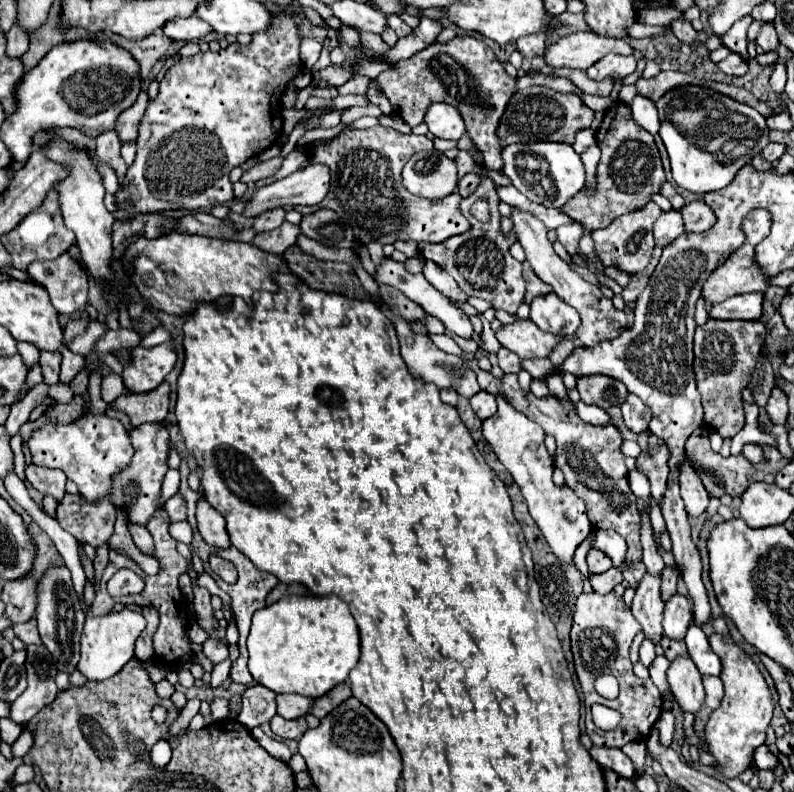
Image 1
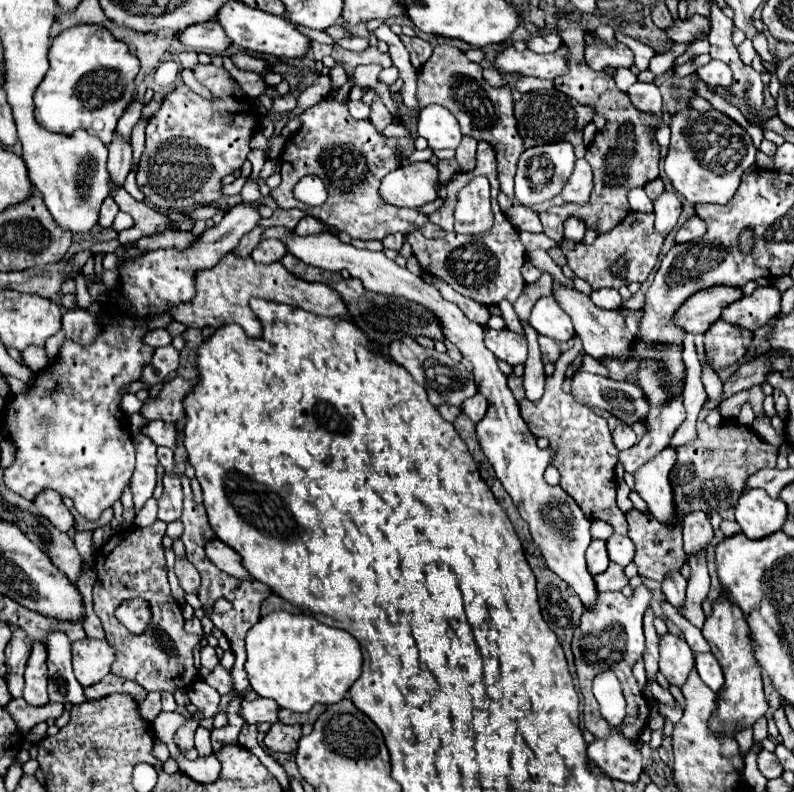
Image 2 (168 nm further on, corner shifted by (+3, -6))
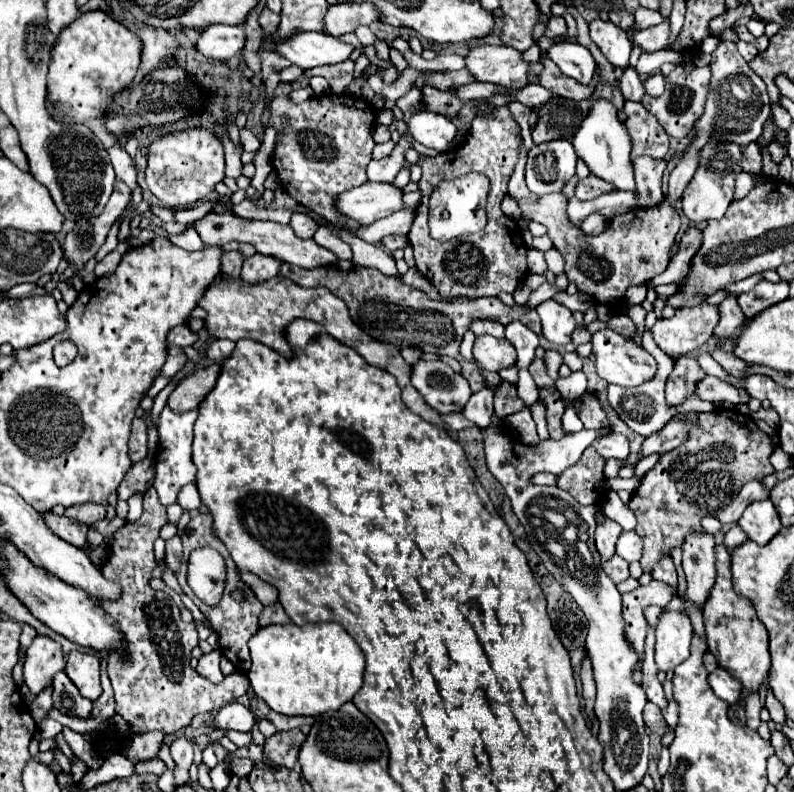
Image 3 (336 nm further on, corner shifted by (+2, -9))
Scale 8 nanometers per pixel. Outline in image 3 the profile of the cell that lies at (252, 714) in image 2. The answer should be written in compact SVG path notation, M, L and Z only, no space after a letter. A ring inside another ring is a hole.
M229 703L225 707L219 709L219 713L207 723L211 729L219 729L219 731L251 731L251 727L255 725L257 717L251 713L249 707L241 705L241 703Z

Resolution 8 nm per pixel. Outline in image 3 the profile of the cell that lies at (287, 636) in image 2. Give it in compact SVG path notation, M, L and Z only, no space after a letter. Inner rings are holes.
M295 623L271 625L259 629L249 639L253 665L249 669L249 681L257 697L261 697L273 711L283 715L321 715L339 709L345 701L351 701L363 683L365 659L353 637L337 623L307 623L297 627Z

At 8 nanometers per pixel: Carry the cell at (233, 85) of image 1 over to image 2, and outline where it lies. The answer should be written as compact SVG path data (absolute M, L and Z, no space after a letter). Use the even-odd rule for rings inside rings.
M196 64L194 76L202 86L206 86L212 92L212 100L192 92L186 84L178 84L172 92L164 96L160 110L150 118L146 126L146 148L140 156L136 182L144 198L162 210L176 208L176 210L190 212L200 206L216 204L224 196L222 178L232 174L236 168L240 168L246 162L246 156L252 150L250 138L260 128L258 112L254 110L248 98L236 94L234 90L236 80L230 76L230 72L224 66L216 68L214 64Z

